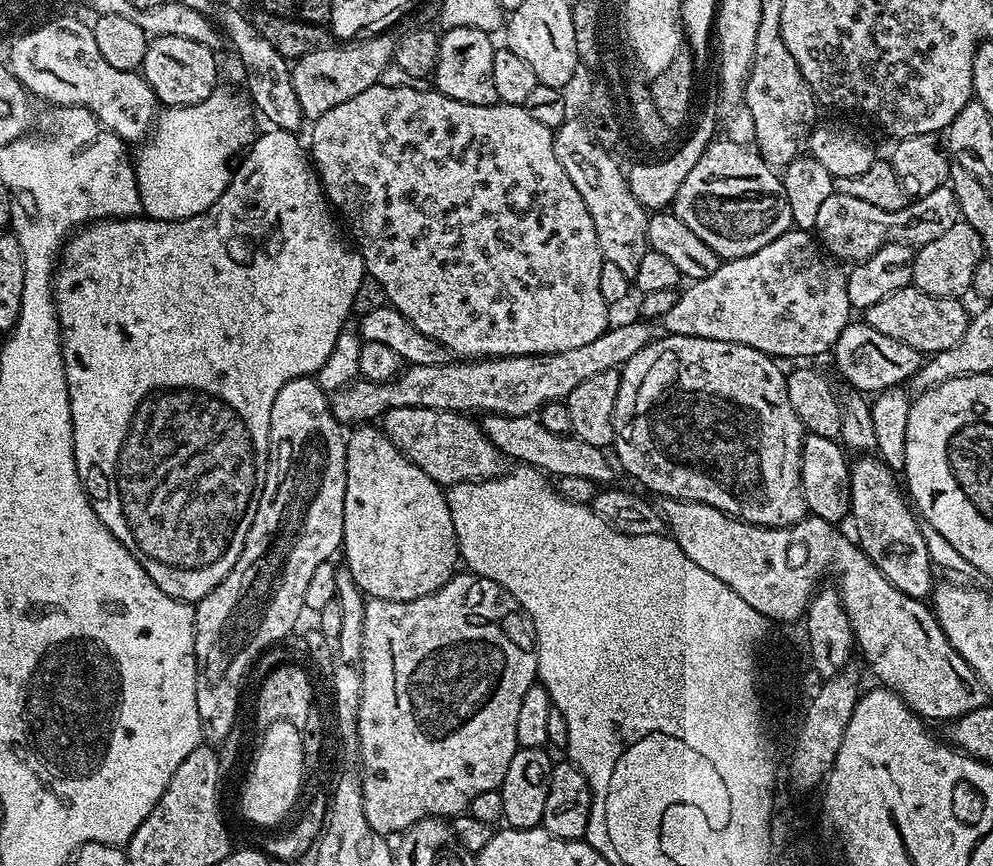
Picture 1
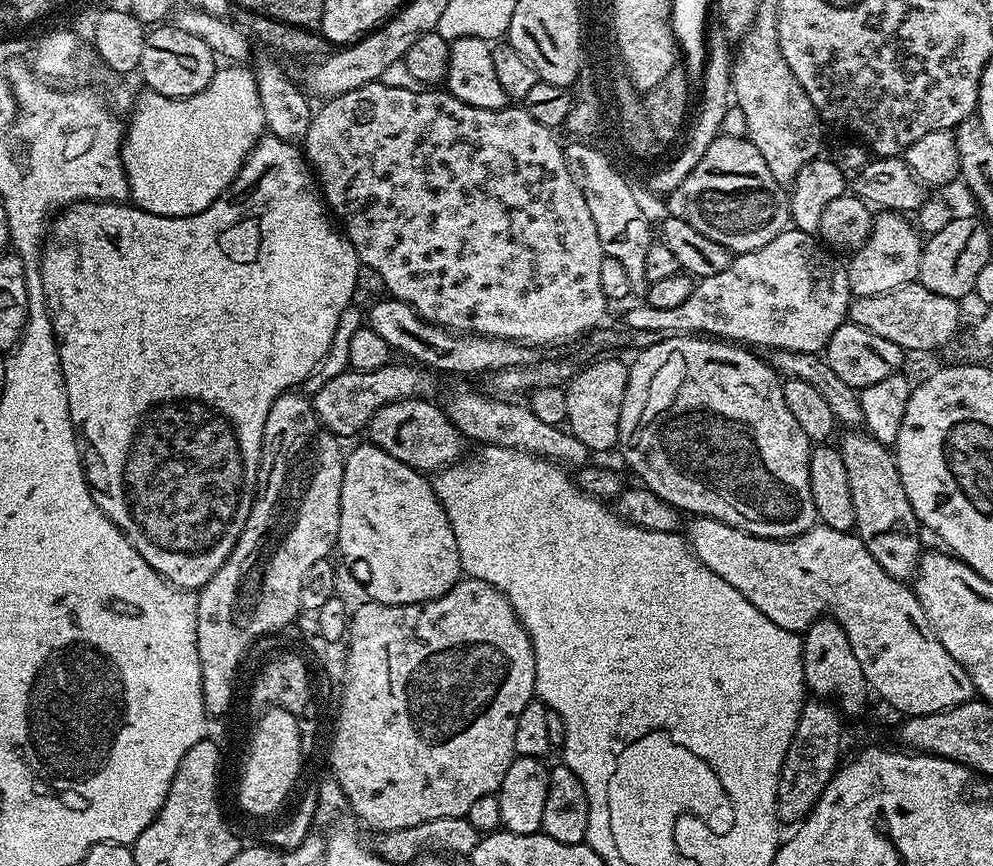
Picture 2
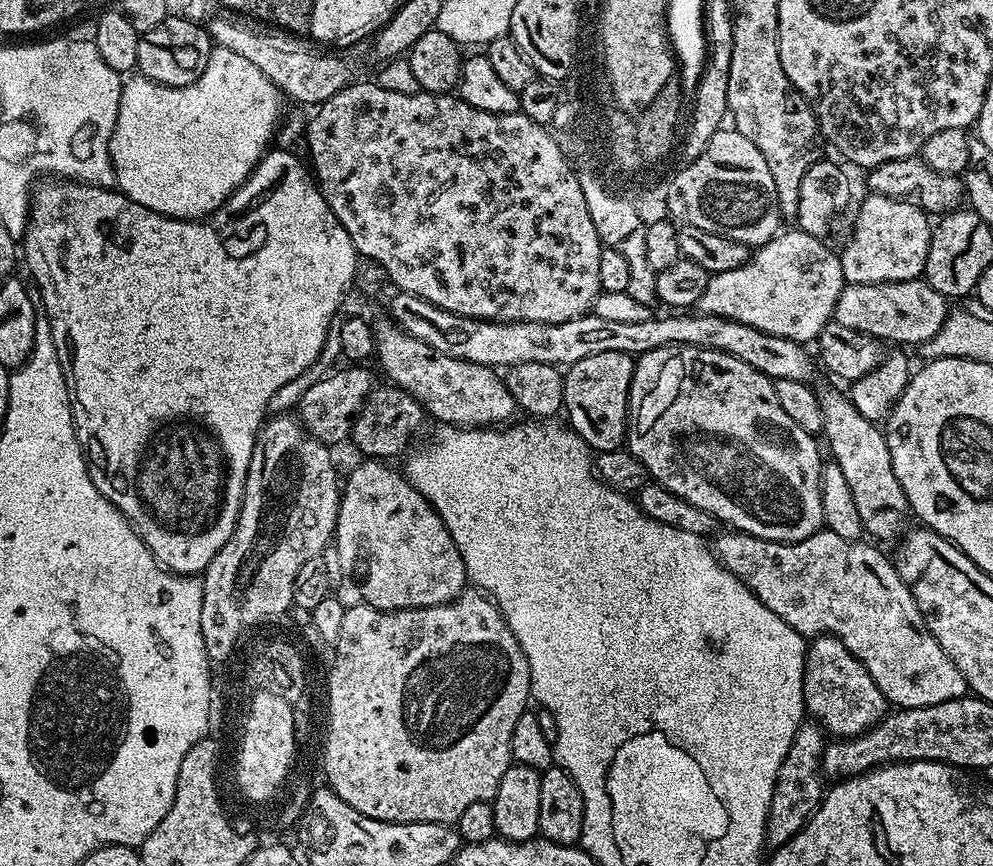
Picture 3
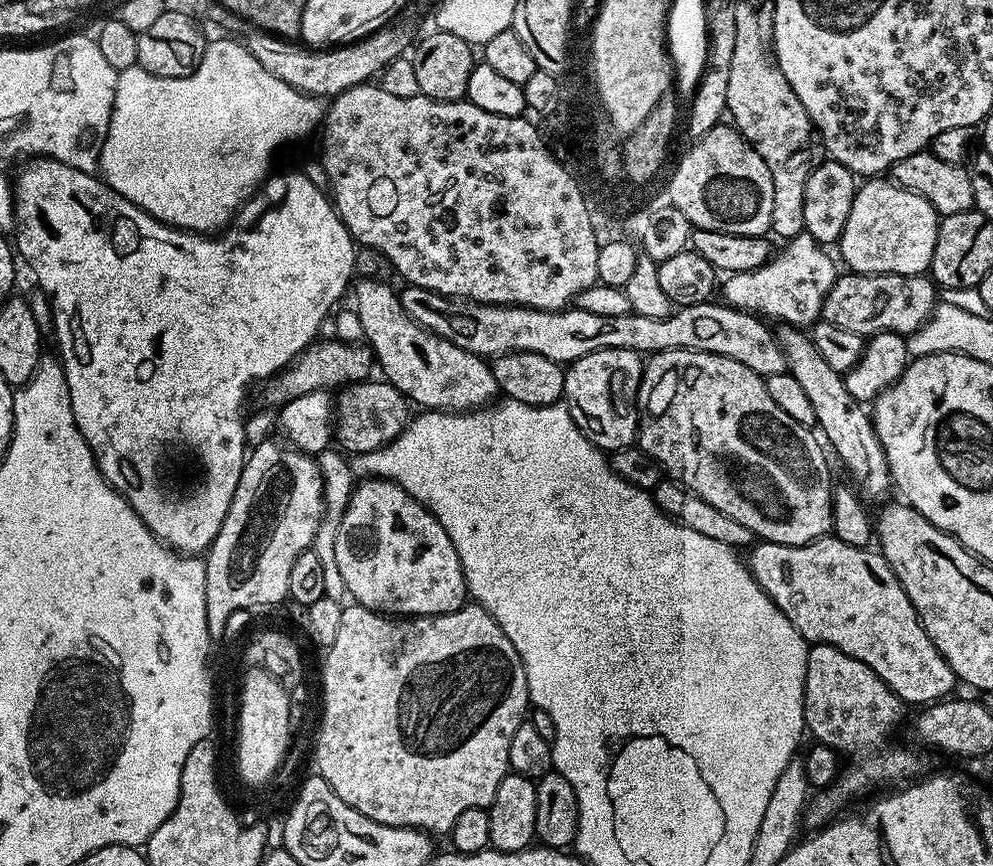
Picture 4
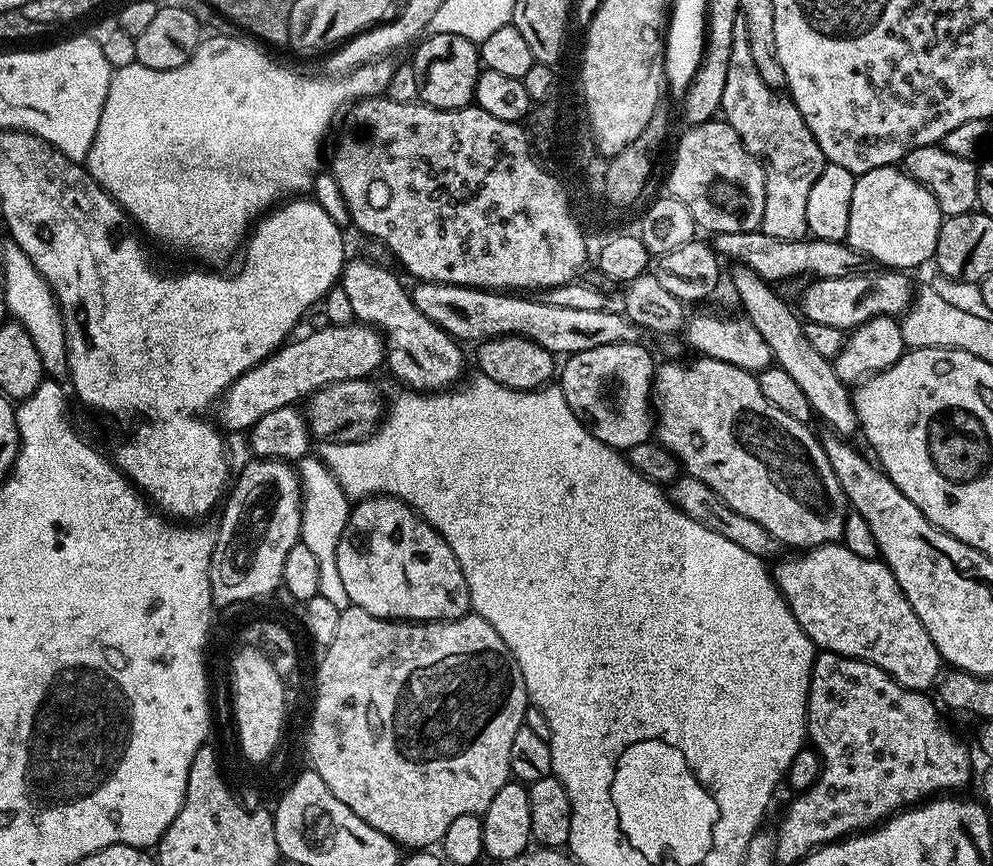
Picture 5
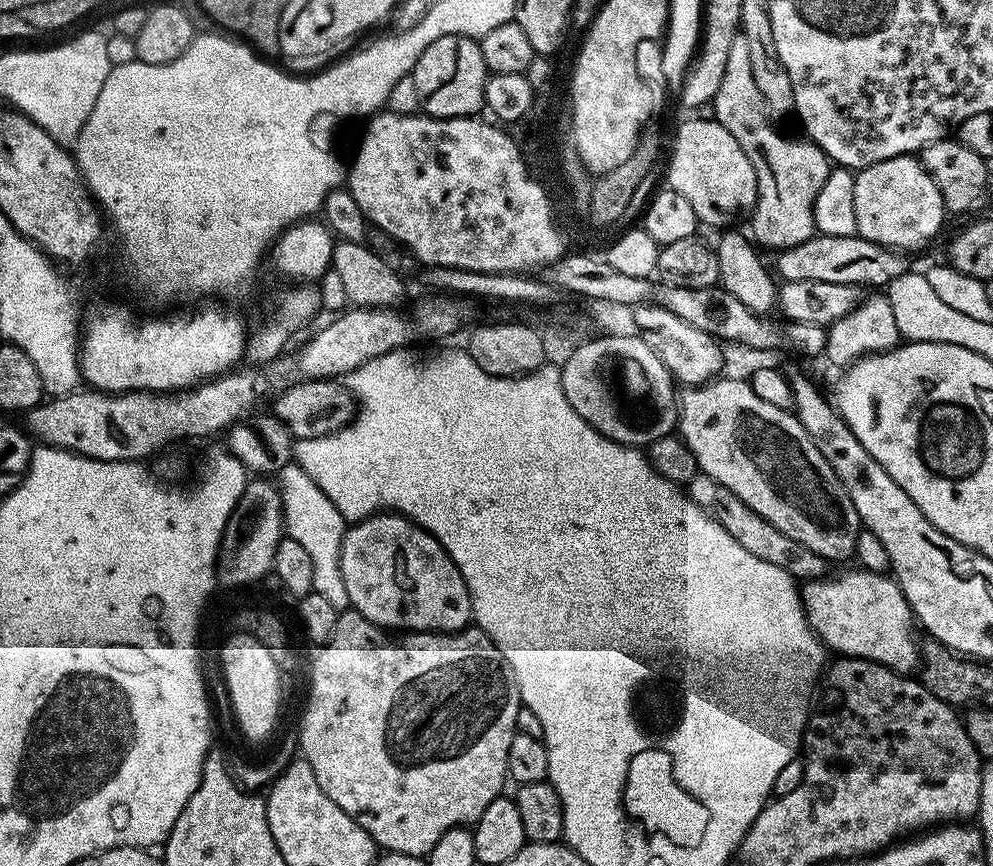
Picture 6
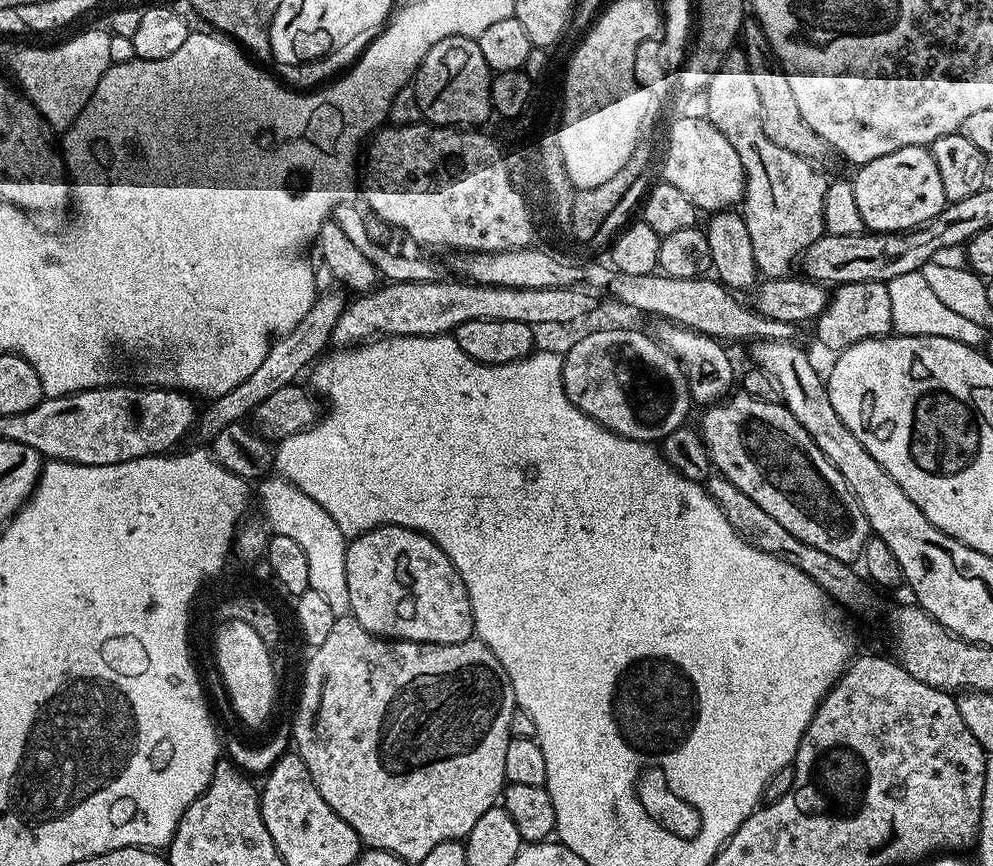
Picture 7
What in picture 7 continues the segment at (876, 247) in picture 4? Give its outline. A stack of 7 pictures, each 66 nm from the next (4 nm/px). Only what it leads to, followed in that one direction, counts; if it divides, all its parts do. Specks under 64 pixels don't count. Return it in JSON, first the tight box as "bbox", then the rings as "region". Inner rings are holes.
{"bbox":[851,146,944,232],"region":[[[902,146],[894,154],[882,154],[874,162],[859,165],[855,172],[856,176],[851,177],[854,199],[867,231],[910,232],[927,224],[944,209],[942,178],[931,151],[925,146]]]}

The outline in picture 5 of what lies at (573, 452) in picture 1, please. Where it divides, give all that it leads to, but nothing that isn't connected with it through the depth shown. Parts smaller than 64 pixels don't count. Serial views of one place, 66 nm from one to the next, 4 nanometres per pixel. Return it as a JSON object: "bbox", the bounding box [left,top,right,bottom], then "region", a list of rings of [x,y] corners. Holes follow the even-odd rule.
{"bbox":[338,259,465,393],"region":[[[349,259],[338,284],[350,297],[356,320],[371,324],[383,333],[386,368],[404,383],[401,385],[405,389],[419,393],[451,389],[465,375],[464,352],[460,349],[463,347],[414,306],[409,289],[404,289],[403,282],[394,273],[392,268],[380,268],[368,260]]]}

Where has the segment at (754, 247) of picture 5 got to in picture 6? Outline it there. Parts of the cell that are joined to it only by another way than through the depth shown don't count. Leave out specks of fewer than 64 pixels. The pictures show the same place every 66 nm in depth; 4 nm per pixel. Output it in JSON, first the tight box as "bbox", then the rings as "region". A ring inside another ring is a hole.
{"bbox":[774,236,910,286],"region":[[[812,236],[793,248],[782,248],[775,253],[774,272],[781,281],[790,282],[838,282],[839,284],[880,284],[887,286],[894,278],[909,271],[910,264],[903,251],[887,248],[878,242],[870,242],[861,236],[834,238]]]}

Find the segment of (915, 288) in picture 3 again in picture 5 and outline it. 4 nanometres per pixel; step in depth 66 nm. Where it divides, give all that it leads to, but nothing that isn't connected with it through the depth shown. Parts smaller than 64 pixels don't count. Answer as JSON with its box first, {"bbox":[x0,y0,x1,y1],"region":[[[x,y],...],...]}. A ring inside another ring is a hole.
{"bbox":[799,270,914,330],"region":[[[857,270],[851,276],[842,278],[816,278],[804,288],[800,296],[799,311],[807,323],[822,322],[826,326],[838,326],[851,330],[870,322],[870,318],[879,316],[899,317],[912,305],[914,283],[907,271],[876,270],[880,272],[864,272]]]}

